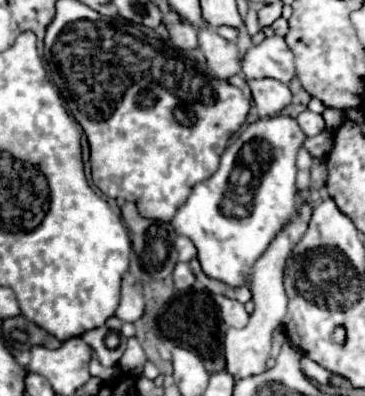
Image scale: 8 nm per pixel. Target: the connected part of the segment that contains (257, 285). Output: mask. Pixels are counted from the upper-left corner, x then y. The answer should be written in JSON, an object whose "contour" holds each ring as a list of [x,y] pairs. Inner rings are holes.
{"contour":[[[304,202],[302,206],[298,206],[298,212],[294,214],[292,222],[288,222],[288,226],[284,226],[284,230],[280,230],[280,234],[276,234],[276,238],[270,242],[268,250],[256,260],[256,266],[252,268],[248,288],[252,290],[252,296],[254,296],[252,300],[256,304],[254,314],[250,316],[250,322],[246,328],[242,328],[242,330],[228,328],[226,338],[224,338],[226,370],[230,374],[234,374],[236,380],[242,380],[242,378],[248,378],[254,374],[262,374],[266,370],[264,364],[270,358],[272,332],[282,324],[282,318],[286,314],[286,304],[288,304],[288,296],[286,296],[284,286],[282,286],[284,264],[286,264],[286,258],[290,256],[292,246],[302,238],[304,230],[308,230],[310,218],[312,218],[312,206],[308,202]]]}

